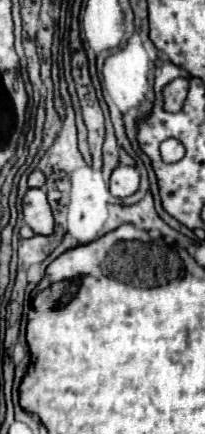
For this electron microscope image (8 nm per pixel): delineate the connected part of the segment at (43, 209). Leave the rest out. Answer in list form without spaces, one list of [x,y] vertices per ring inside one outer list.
[[[31,188],[23,198],[23,216],[25,224],[39,236],[51,236],[55,228],[55,218],[47,202],[47,194],[39,188]]]

